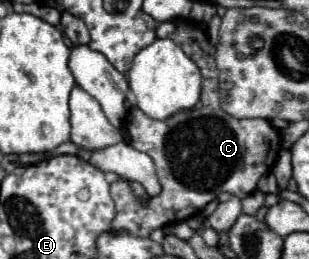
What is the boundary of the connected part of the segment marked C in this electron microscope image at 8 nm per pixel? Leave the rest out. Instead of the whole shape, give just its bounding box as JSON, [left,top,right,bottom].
[110,21,280,237]

